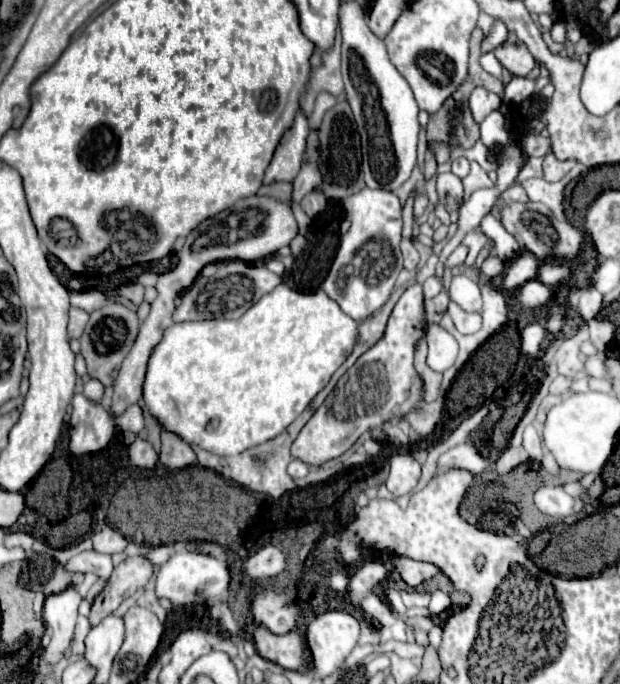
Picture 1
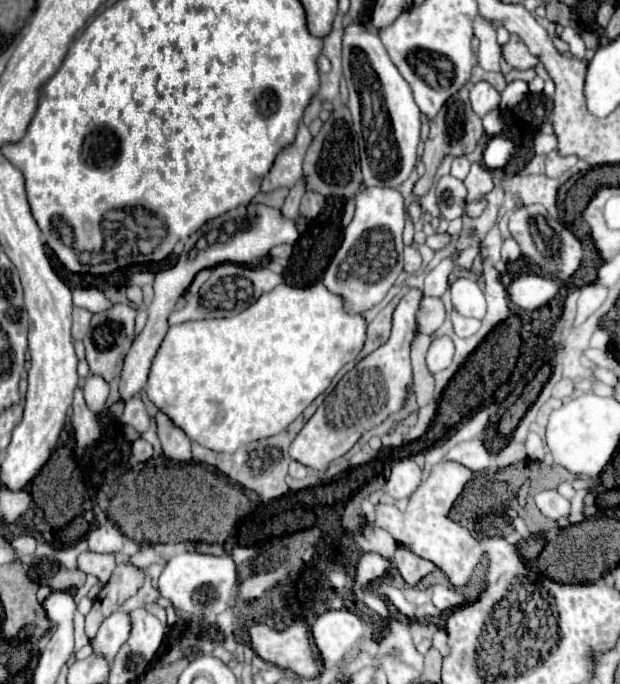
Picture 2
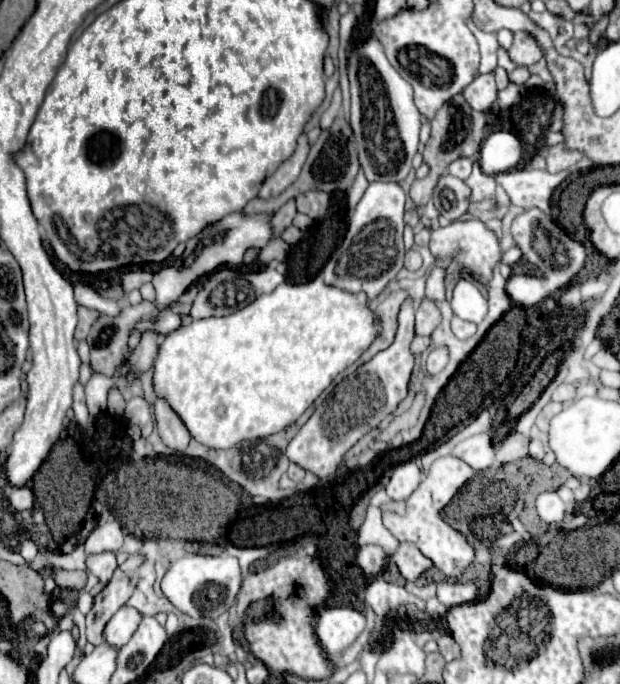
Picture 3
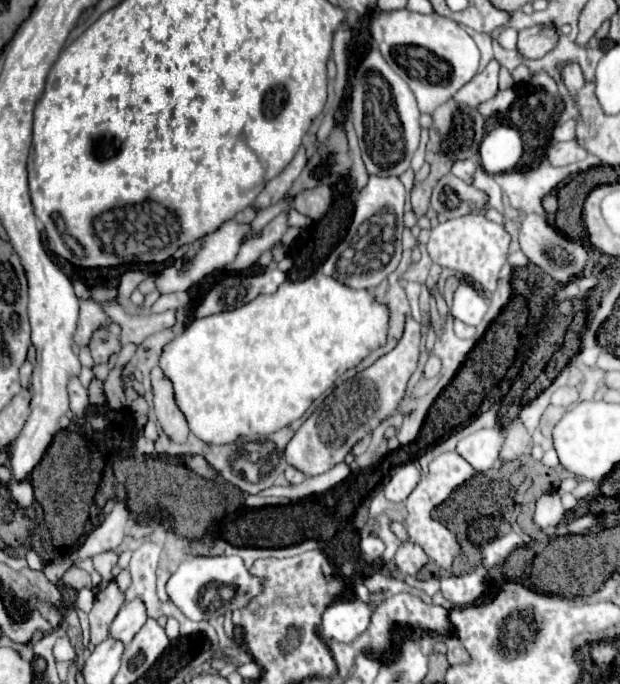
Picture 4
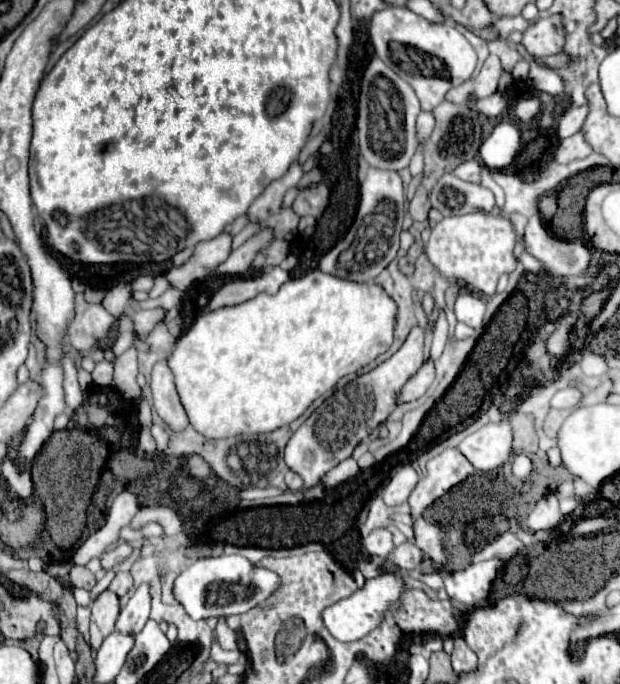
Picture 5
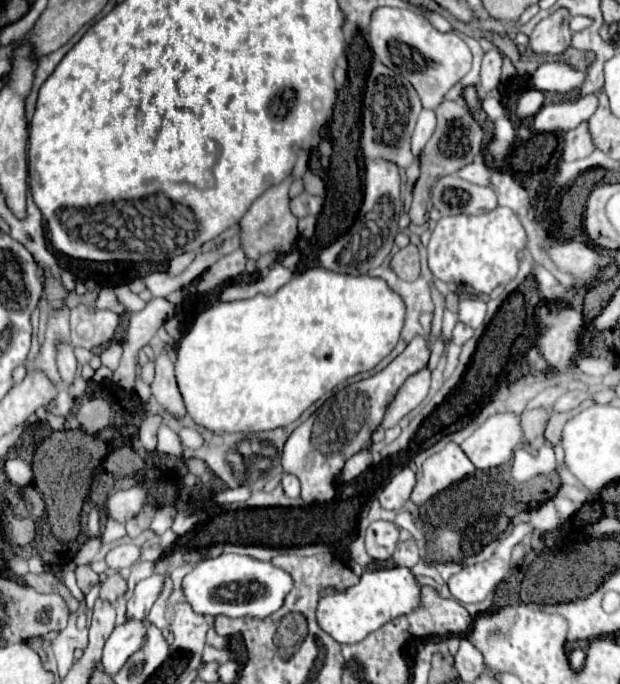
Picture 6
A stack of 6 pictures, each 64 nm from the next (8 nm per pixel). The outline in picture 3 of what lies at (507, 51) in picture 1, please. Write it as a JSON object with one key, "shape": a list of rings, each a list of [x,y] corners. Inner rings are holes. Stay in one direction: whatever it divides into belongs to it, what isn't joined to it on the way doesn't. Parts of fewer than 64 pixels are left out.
{"shape":[[[516,32],[514,42],[508,50],[508,56],[518,66],[530,66],[542,58],[542,52],[540,48],[536,48],[536,42],[532,36],[528,36],[526,32]]]}

